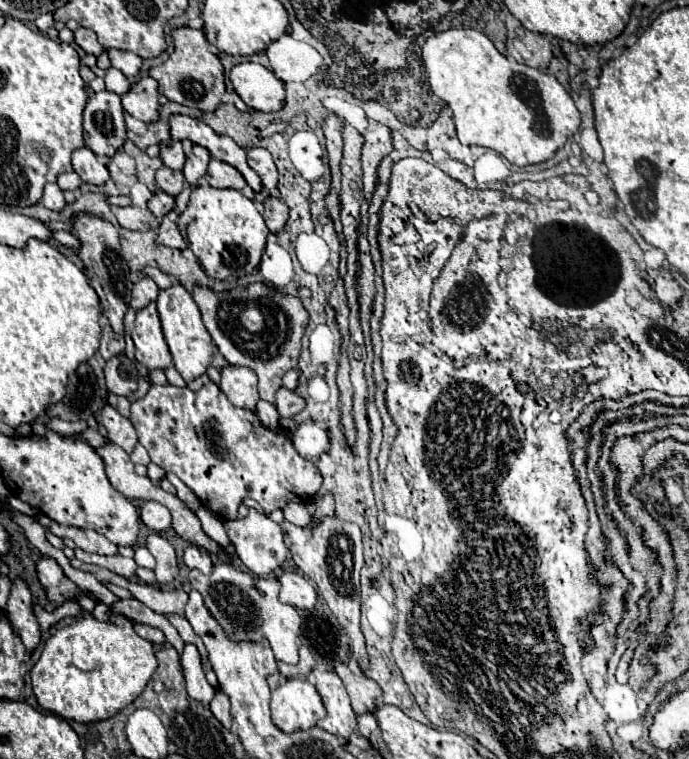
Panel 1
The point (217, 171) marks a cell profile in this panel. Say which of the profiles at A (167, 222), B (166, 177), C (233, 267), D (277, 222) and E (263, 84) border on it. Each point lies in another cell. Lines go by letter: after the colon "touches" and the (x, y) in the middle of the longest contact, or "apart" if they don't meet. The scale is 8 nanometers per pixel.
A: apart
B: apart
C: touches (219, 187)
D: apart
E: apart

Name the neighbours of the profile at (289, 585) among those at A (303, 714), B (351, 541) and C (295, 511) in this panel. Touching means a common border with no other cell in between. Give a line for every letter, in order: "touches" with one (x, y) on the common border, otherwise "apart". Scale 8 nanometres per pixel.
A: apart
B: touches (309, 580)
C: apart

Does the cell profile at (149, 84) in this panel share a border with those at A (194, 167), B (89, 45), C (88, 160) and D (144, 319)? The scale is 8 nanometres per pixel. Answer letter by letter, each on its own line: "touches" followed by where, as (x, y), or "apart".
A: apart
B: apart
C: apart
D: apart

